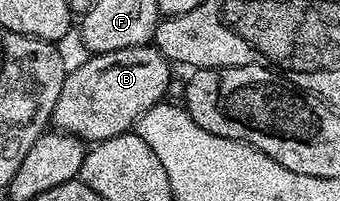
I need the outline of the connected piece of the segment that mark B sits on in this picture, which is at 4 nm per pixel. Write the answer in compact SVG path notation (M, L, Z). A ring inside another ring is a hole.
M153 46L141 48L125 48L111 52L99 52L91 55L90 60L69 69L64 78L64 86L60 86L60 98L56 98L52 124L59 132L77 136L83 142L97 142L116 138L120 134L131 131L138 119L152 106L163 103L165 88L171 75L171 63Z

